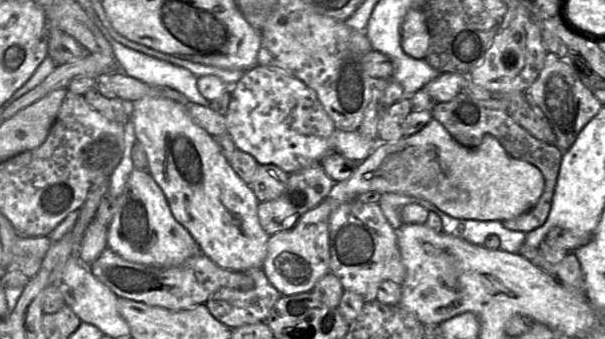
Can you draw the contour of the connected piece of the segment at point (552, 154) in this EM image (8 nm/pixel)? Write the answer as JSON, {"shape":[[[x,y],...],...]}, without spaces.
{"shape":[[[460,92],[448,102],[437,103],[432,110],[432,118],[441,123],[448,133],[464,147],[475,148],[481,144],[485,137],[491,136],[502,145],[510,156],[538,168],[544,178],[544,189],[536,205],[514,219],[501,222],[509,230],[524,233],[531,232],[546,222],[563,156],[563,152],[557,146],[548,145],[538,140],[517,124],[508,114],[504,102],[499,98],[478,100]]]}

